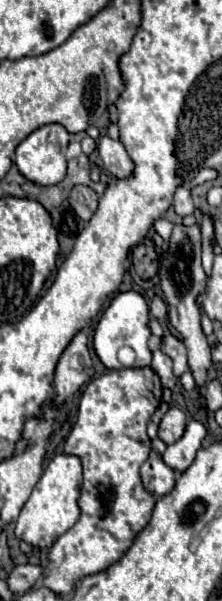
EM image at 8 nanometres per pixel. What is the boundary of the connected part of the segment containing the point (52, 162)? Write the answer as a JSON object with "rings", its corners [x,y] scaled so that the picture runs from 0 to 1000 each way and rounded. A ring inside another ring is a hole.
{"rings":[[[189,208],[72,245],[81,285],[171,308],[252,308],[297,295],[297,245],[315,225],[261,208]]]}

